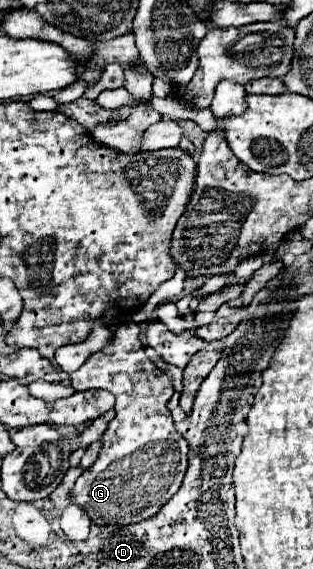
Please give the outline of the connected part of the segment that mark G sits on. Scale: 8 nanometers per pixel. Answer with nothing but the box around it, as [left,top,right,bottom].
[70,324,190,526]

